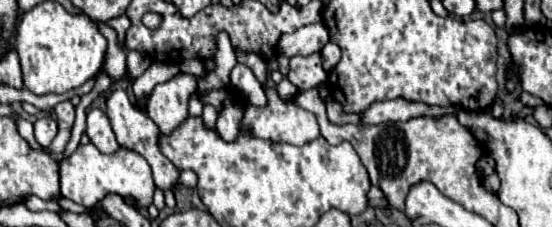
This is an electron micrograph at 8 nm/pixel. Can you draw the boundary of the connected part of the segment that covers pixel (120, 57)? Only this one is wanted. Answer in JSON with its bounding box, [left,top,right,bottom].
[96,22,128,80]

